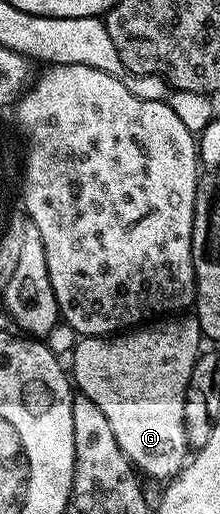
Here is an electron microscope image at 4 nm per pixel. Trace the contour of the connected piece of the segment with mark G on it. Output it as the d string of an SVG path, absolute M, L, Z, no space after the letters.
M183 314L110 336L84 336L71 356L69 372L74 387L97 402L105 418L109 418L109 427L123 455L152 481L170 480L189 459L183 425L185 392L201 353L199 340L199 321L194 315Z

